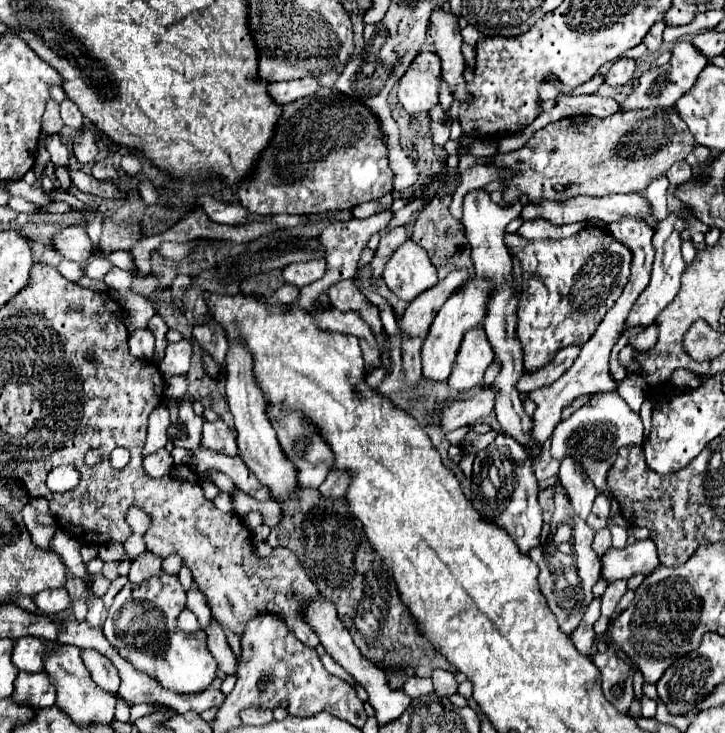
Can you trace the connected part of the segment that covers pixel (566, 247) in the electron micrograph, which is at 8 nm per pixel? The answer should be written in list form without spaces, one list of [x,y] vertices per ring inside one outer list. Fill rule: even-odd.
[[[582,228],[578,234],[562,240],[524,240],[518,234],[506,234],[508,250],[522,260],[524,290],[518,304],[518,338],[524,348],[524,368],[536,372],[546,366],[554,354],[570,344],[584,344],[594,334],[594,328],[602,322],[602,316],[616,304],[630,276],[630,248],[614,240],[610,232],[606,236],[600,228]]]

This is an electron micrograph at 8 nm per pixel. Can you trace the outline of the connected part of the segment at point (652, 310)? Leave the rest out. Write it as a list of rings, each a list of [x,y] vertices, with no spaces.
[[[682,206],[676,212],[668,212],[668,216],[658,222],[654,238],[652,238],[652,244],[654,244],[654,250],[656,250],[656,258],[654,258],[654,266],[652,266],[652,278],[650,278],[650,284],[646,286],[646,290],[638,296],[634,308],[630,310],[630,316],[626,318],[626,326],[636,326],[636,324],[648,326],[648,324],[652,324],[656,320],[658,312],[662,308],[666,308],[674,300],[674,296],[678,294],[678,280],[680,280],[682,272],[686,270],[686,262],[682,260],[682,254],[680,254],[680,246],[682,246],[680,234],[686,230],[690,216],[692,216],[690,210],[686,206]]]

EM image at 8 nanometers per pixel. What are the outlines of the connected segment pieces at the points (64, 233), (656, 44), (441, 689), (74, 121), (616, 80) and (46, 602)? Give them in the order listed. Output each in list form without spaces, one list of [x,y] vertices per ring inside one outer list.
[[[80,226],[58,230],[52,236],[52,244],[64,258],[74,262],[86,262],[94,254],[92,240],[88,238],[86,230]]]
[[[656,22],[656,24],[650,28],[650,32],[646,34],[644,44],[648,46],[650,52],[654,52],[654,50],[660,48],[660,44],[662,44],[662,30],[664,30],[664,22]]]
[[[434,670],[432,672],[432,682],[434,682],[434,690],[438,696],[450,696],[456,692],[458,682],[454,680],[454,674],[448,670]]]
[[[66,98],[66,100],[60,104],[60,116],[62,116],[62,120],[64,120],[66,126],[70,126],[70,128],[74,128],[74,130],[80,130],[80,128],[82,128],[84,116],[82,116],[82,112],[78,110],[78,106],[76,106],[70,98]]]
[[[624,56],[624,58],[616,60],[612,64],[612,68],[608,70],[608,74],[606,74],[606,82],[610,86],[620,86],[620,84],[628,82],[632,78],[632,74],[634,74],[634,66],[636,66],[634,58],[626,58]]]
[[[58,588],[58,590],[46,590],[46,592],[40,592],[38,596],[34,596],[34,604],[36,604],[36,608],[38,608],[40,612],[46,612],[46,614],[57,613],[72,606],[70,596],[68,596],[66,588]]]

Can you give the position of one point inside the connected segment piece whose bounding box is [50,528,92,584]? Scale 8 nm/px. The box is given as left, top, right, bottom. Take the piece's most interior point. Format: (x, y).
(62, 542)

